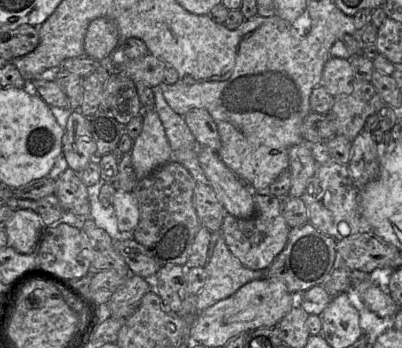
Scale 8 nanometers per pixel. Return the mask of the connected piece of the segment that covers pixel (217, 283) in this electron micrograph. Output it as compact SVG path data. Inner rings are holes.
M221 232L204 271L205 284L194 296L197 313L228 298L246 283L266 276L266 270L245 267L230 252Z

